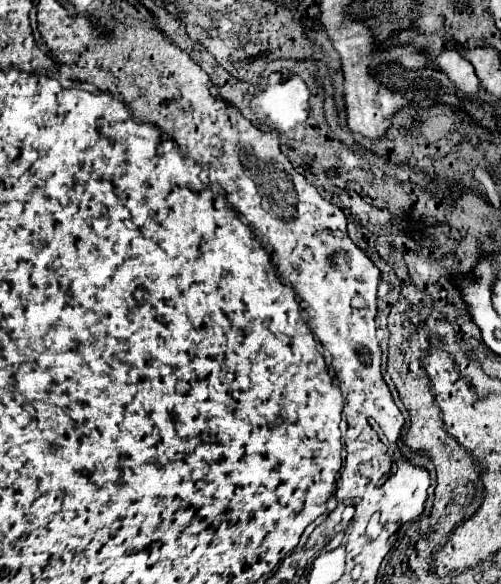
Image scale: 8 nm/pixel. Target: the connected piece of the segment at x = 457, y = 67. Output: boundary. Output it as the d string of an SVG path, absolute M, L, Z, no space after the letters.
M443 51L437 59L435 59L435 65L441 67L441 71L445 71L449 75L449 79L453 81L453 85L469 95L469 97L475 97L477 95L477 89L479 89L479 81L477 81L477 75L475 75L475 69L473 65L461 57L457 51Z

